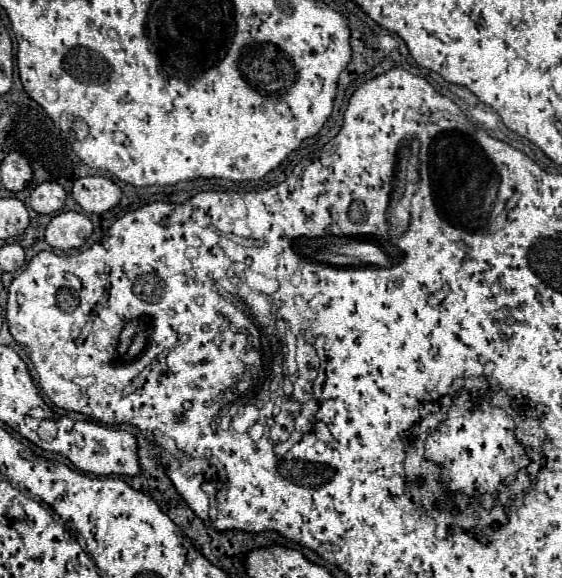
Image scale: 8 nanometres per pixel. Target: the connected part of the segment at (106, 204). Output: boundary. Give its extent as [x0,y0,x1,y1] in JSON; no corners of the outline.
[73,177,121,213]

